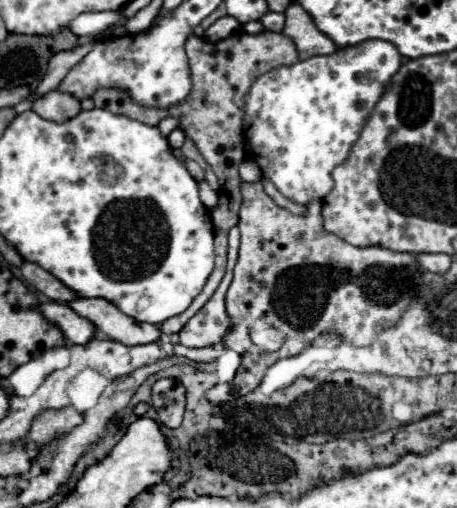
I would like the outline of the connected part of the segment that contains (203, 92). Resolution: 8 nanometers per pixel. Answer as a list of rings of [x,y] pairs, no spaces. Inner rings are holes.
[[[236,32],[216,44],[208,44],[200,40],[198,36],[190,36],[186,40],[186,54],[188,54],[188,64],[192,72],[192,92],[188,94],[188,100],[184,104],[174,104],[172,108],[144,108],[142,104],[136,104],[128,92],[120,88],[98,88],[92,96],[96,108],[108,108],[114,114],[124,114],[128,118],[140,120],[144,124],[156,126],[164,116],[180,116],[182,124],[180,128],[194,140],[198,146],[200,154],[204,160],[212,166],[214,174],[220,180],[220,204],[216,210],[210,212],[214,228],[216,228],[216,266],[214,272],[210,274],[204,290],[194,298],[194,302],[184,310],[182,314],[166,320],[160,330],[164,334],[176,334],[182,330],[182,326],[212,298],[214,290],[218,288],[224,268],[226,268],[226,248],[228,248],[228,230],[238,224],[238,210],[242,204],[242,194],[240,194],[240,176],[238,176],[238,166],[244,160],[244,136],[242,136],[242,120],[244,120],[244,96],[248,96],[248,88],[252,86],[252,80],[256,76],[262,76],[264,72],[270,72],[272,68],[280,68],[284,64],[296,64],[298,62],[298,52],[292,44],[290,38],[278,32],[260,32],[260,34],[246,34],[246,32]]]

